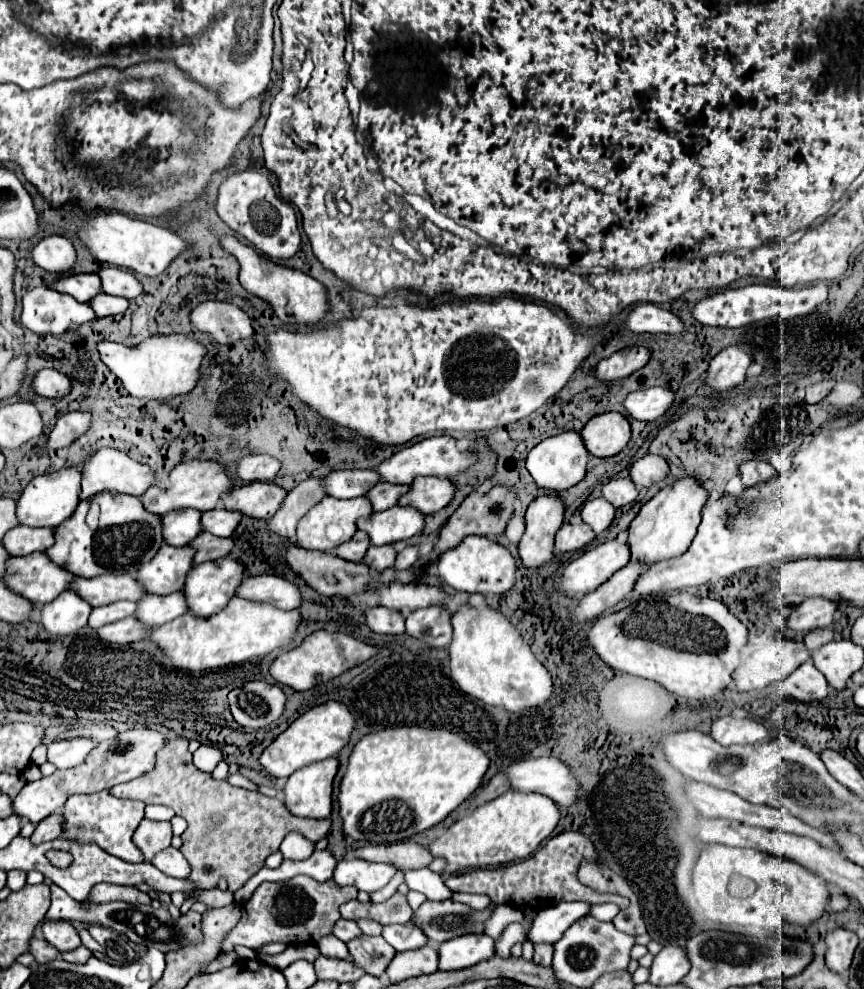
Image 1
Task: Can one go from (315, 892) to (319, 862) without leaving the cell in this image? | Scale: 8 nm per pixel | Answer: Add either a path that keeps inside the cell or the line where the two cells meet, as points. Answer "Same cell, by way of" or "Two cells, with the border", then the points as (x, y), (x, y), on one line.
Two cells, with the border (262, 884), (265, 882), (282, 882), (283, 880), (292, 879), (296, 875), (305, 875), (315, 879), (317, 882), (329, 881), (333, 878)

